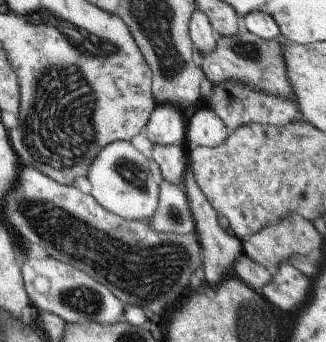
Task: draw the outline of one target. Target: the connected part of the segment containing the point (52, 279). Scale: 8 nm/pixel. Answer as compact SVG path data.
M49 255L45 258L28 256L20 264L20 270L30 304L35 306L36 312L52 312L71 324L83 324L83 322L115 324L123 320L125 307L121 300L107 287L69 262L65 264Z

